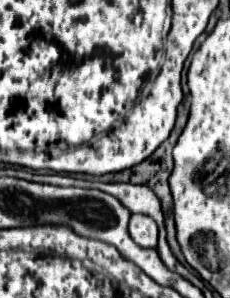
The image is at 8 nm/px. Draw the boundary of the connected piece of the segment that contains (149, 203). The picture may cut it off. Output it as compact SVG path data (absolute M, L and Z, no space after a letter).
M82 180L82 188L98 188L102 192L112 194L118 198L132 214L146 214L156 220L160 228L160 240L156 250L170 250L166 242L166 230L164 230L164 216L160 208L158 196L148 188L148 186L138 186L138 184L104 184L104 182L90 182Z

